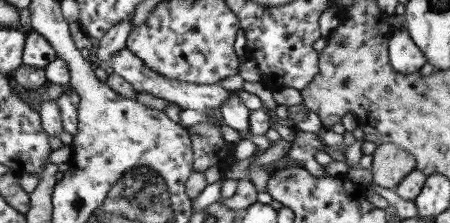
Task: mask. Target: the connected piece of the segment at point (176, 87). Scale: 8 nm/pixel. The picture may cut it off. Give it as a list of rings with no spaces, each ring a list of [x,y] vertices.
[[[128,47],[119,51],[110,63],[113,71],[131,84],[136,92],[149,93],[179,106],[181,109],[178,116],[181,125],[189,128],[201,122],[217,122],[217,120],[223,122],[220,107],[225,104],[227,98],[231,98],[233,91],[223,89],[219,85],[197,85],[164,77],[163,74],[155,72],[155,69],[149,68],[145,61],[137,57]]]

